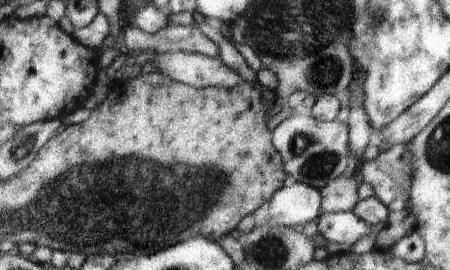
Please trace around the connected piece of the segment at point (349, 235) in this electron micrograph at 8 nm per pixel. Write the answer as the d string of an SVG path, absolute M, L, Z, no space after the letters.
M351 211L324 213L319 217L317 229L333 250L345 250L365 237L371 227Z

